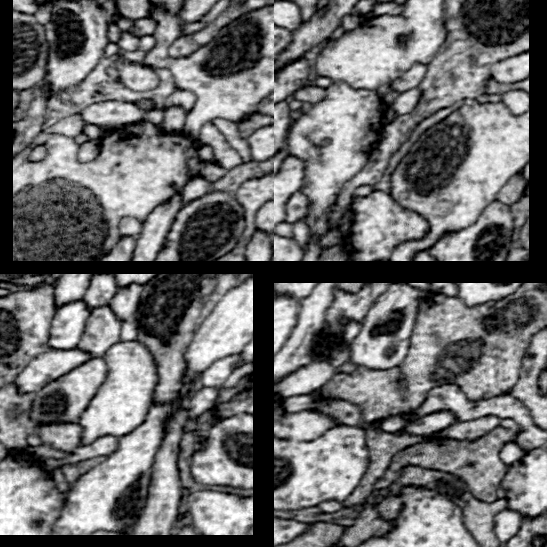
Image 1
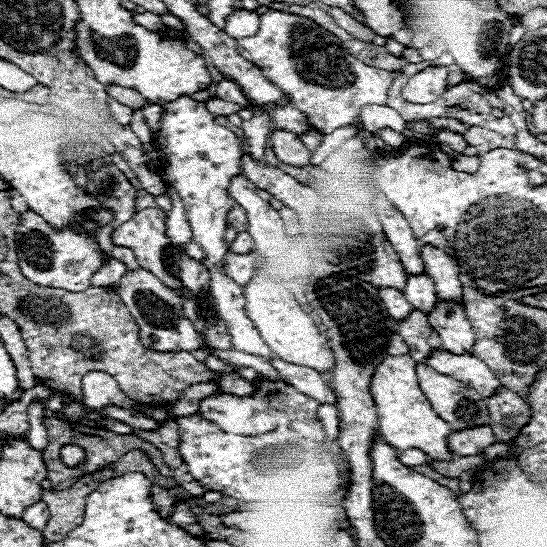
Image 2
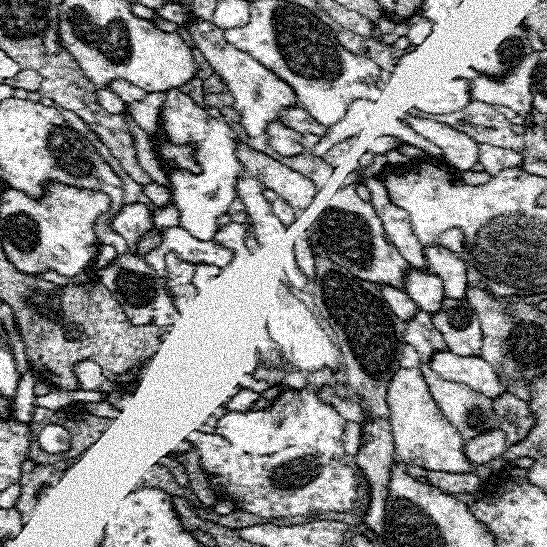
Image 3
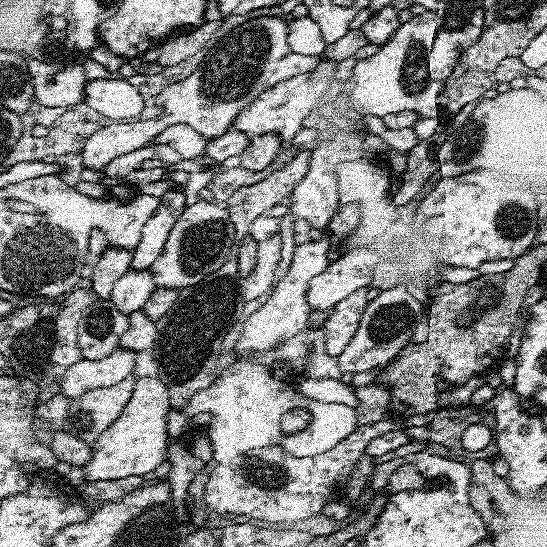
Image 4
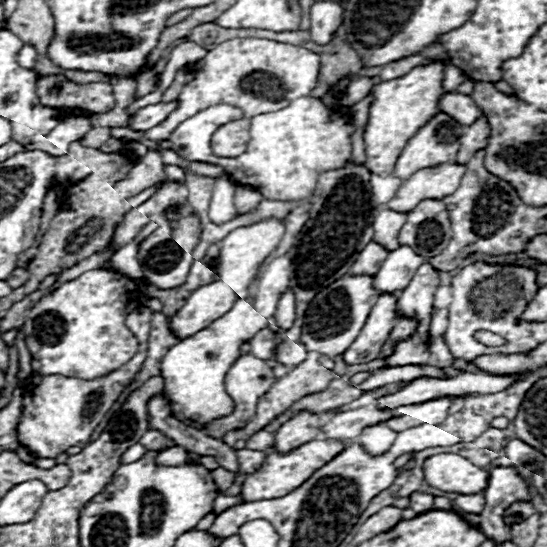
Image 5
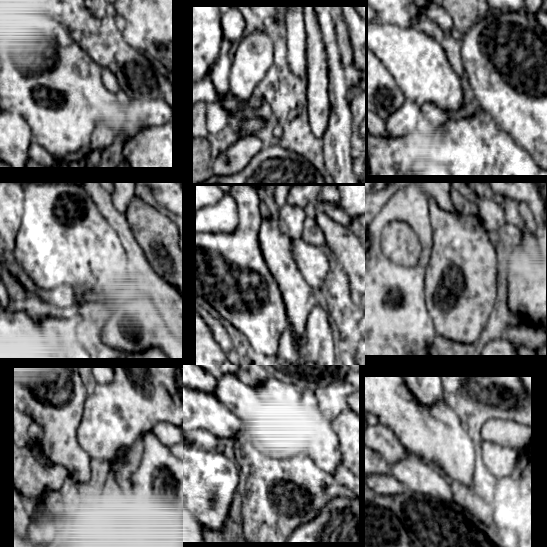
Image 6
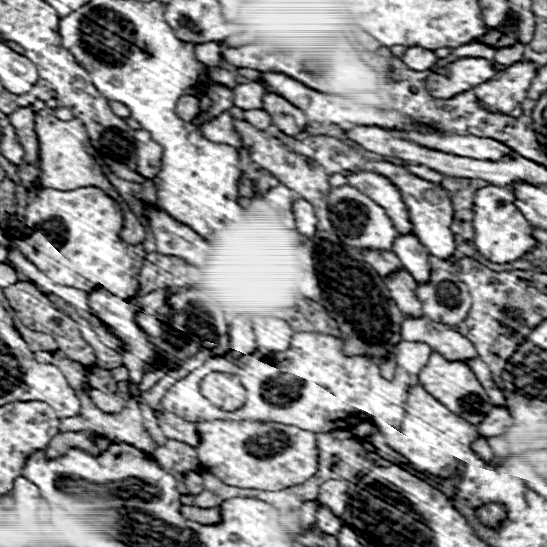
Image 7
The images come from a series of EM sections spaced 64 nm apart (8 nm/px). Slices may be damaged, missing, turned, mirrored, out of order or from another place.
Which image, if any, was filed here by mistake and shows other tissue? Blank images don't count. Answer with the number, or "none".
none

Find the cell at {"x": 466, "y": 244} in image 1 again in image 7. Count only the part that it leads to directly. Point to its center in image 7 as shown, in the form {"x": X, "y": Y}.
{"x": 76, "y": 233}

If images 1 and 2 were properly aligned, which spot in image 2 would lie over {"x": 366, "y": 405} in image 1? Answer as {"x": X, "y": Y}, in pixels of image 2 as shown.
{"x": 179, "y": 396}

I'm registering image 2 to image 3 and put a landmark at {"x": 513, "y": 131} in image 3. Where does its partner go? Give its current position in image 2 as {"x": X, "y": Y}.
{"x": 495, "y": 115}

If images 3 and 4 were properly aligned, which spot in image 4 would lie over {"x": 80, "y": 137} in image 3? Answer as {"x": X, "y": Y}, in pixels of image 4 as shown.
{"x": 456, "y": 129}

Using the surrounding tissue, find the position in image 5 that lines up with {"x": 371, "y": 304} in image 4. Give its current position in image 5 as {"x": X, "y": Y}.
{"x": 186, "y": 273}

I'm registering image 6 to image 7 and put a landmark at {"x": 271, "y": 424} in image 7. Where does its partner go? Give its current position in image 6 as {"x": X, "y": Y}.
{"x": 428, "y": 290}

